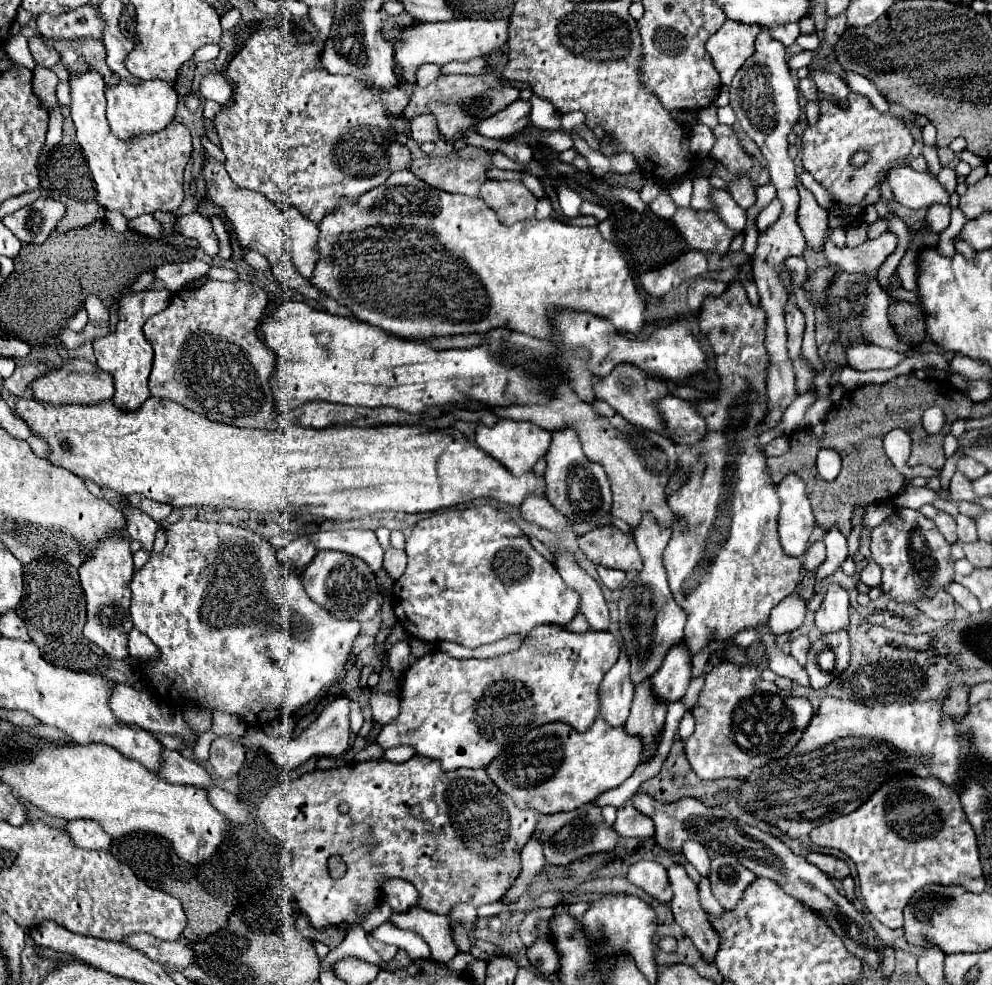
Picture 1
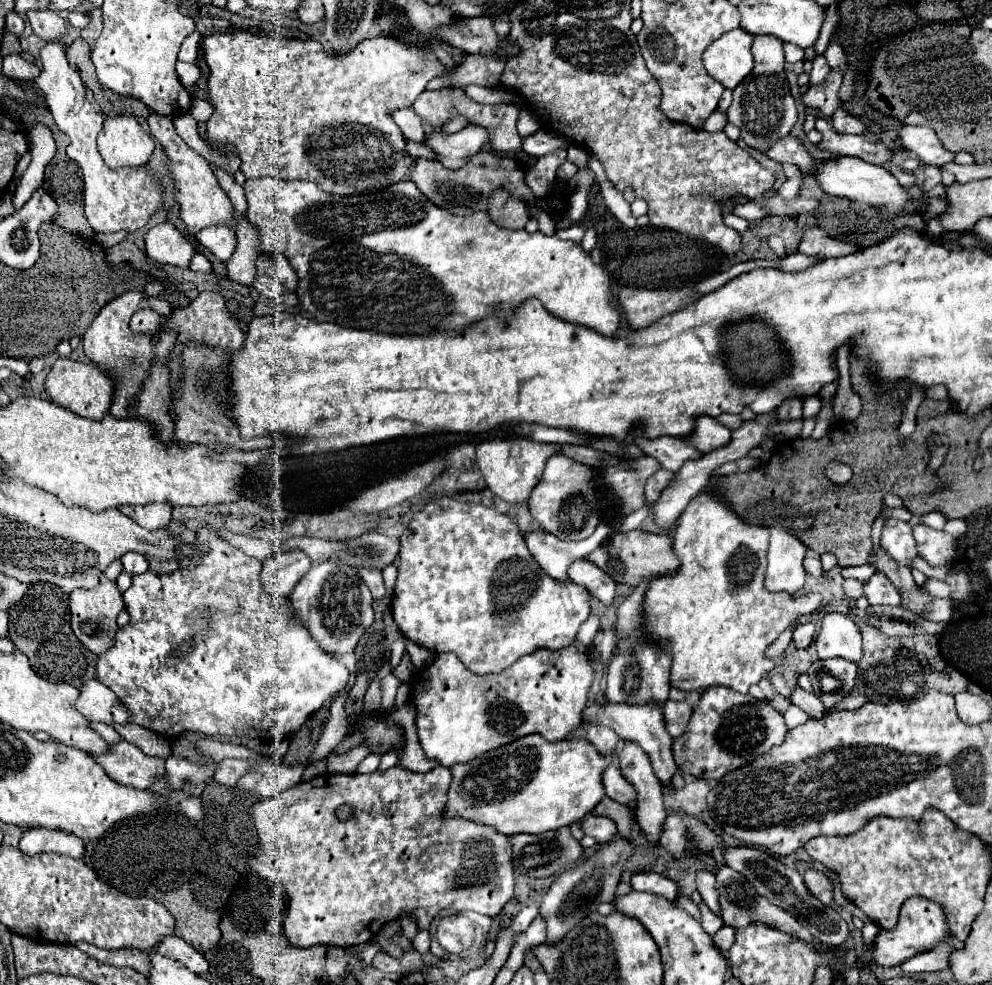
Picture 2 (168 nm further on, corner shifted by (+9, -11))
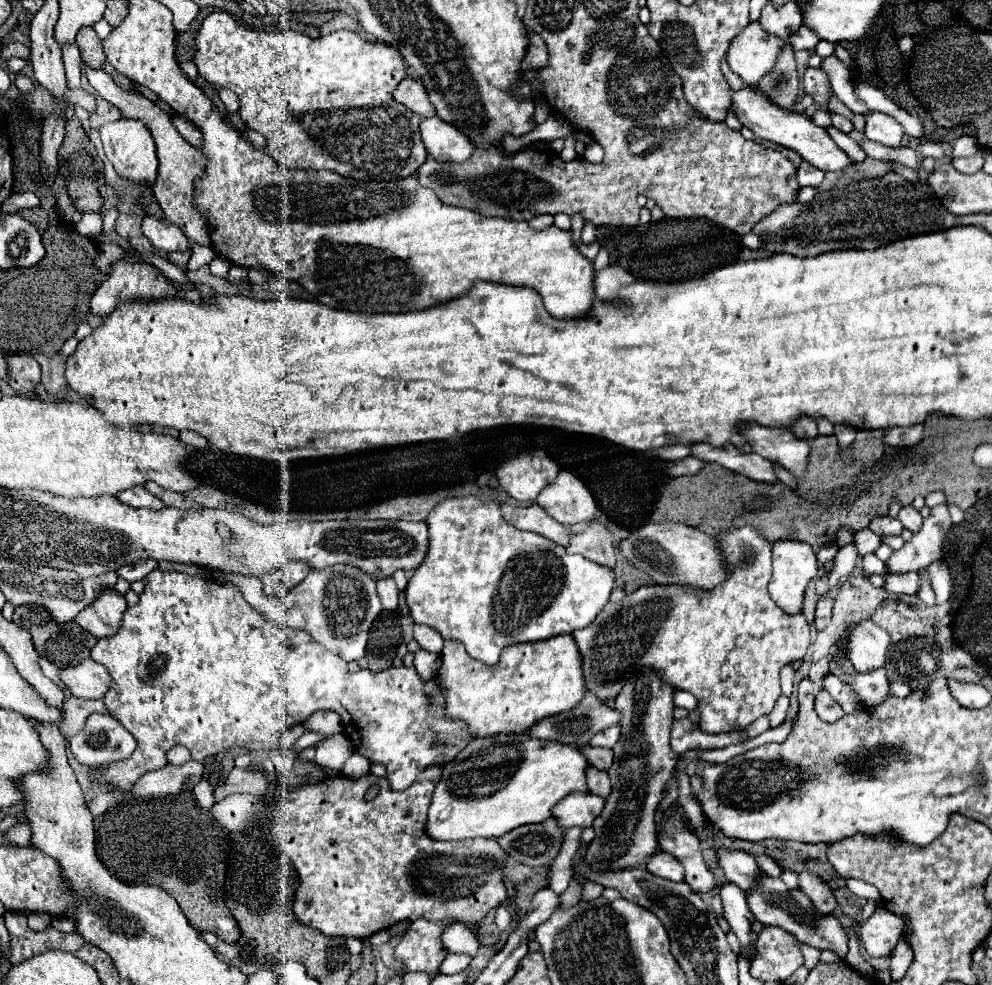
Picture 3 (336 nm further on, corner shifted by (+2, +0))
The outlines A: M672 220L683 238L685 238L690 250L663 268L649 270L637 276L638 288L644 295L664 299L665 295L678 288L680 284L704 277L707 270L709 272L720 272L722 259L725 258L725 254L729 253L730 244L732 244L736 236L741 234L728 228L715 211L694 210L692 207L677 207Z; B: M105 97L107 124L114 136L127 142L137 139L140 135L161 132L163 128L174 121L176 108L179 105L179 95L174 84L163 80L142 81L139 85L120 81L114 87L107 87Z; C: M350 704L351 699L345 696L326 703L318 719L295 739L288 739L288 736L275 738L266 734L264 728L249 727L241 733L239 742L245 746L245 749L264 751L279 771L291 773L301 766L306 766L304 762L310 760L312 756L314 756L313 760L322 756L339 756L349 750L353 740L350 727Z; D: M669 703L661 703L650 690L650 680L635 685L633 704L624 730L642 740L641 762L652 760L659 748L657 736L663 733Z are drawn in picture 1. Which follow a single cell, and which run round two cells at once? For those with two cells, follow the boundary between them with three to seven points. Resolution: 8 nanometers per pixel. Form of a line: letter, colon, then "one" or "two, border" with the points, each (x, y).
A: two, border (690, 250), (700, 251), (706, 257), (707, 269)
B: one
C: one
D: one

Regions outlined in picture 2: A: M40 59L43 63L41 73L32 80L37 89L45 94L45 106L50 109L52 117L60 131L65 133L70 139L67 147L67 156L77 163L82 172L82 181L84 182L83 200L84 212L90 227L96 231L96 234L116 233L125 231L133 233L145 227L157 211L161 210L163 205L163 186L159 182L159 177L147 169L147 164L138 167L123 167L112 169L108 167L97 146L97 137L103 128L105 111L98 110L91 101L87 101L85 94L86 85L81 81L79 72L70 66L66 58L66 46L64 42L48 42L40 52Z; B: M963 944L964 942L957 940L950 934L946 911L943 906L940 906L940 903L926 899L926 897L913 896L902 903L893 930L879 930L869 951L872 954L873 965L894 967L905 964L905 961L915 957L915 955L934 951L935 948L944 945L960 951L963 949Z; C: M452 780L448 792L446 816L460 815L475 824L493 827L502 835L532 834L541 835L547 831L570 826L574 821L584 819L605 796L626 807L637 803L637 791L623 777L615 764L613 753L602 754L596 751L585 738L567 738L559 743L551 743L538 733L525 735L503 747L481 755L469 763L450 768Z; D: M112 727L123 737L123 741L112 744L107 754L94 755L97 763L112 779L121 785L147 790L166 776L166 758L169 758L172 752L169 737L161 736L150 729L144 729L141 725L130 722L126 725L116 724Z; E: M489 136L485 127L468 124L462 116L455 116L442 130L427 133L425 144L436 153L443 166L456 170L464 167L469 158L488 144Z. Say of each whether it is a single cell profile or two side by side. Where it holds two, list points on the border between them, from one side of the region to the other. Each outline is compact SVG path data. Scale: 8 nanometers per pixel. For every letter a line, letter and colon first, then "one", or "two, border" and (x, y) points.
A: one
B: one
C: two, border (614, 763), (602, 772), (601, 783), (604, 786), (606, 795)
D: two, border (123, 740), (126, 739), (136, 744), (147, 754), (160, 756), (165, 759)
E: two, border (468, 124), (452, 133), (441, 131)

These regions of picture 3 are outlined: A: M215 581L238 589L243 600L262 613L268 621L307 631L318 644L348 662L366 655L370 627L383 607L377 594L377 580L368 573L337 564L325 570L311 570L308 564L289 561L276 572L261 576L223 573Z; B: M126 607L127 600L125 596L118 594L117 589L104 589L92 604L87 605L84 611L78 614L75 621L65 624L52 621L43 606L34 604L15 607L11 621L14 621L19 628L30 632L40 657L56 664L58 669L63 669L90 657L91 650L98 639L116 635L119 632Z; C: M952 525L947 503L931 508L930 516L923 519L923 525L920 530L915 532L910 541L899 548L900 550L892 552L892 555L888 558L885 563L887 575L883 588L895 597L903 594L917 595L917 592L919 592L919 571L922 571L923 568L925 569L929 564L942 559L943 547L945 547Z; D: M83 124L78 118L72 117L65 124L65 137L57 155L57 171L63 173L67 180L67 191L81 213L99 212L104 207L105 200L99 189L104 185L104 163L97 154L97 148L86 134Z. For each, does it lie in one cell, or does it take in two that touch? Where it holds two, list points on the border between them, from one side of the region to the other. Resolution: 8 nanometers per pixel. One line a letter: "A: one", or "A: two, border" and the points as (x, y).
A: two, border (311, 571), (282, 597), (266, 595), (262, 591), (260, 579)
B: two, border (74, 621), (86, 631), (97, 639)
C: two, border (918, 572), (910, 570), (904, 573), (887, 573)
D: one

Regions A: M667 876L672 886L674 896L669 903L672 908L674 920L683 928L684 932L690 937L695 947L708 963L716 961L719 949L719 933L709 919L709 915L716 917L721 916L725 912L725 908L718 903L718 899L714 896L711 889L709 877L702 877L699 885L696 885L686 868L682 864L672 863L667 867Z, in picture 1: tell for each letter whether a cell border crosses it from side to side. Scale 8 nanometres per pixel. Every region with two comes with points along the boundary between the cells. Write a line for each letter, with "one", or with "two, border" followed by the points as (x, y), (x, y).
A: two, border (697, 885), (700, 904), (709, 914)

